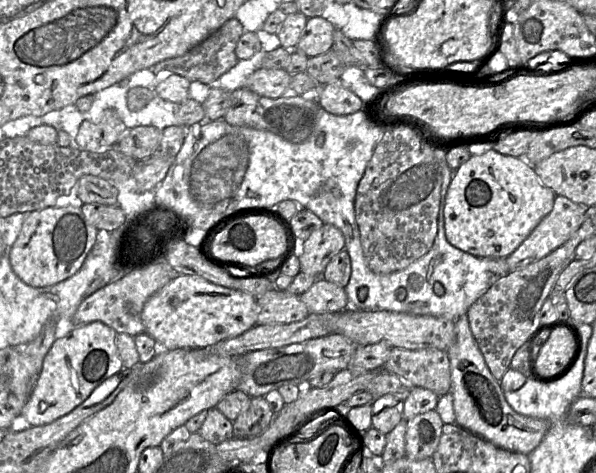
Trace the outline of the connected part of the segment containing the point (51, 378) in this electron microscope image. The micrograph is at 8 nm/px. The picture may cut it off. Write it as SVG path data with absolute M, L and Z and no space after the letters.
M93 321L77 325L65 336L55 339L43 359L41 371L21 410L20 420L27 426L39 426L51 423L68 414L85 401L93 390L107 378L119 373L123 369L123 366L116 346L116 336L117 332L113 328L101 321Z

